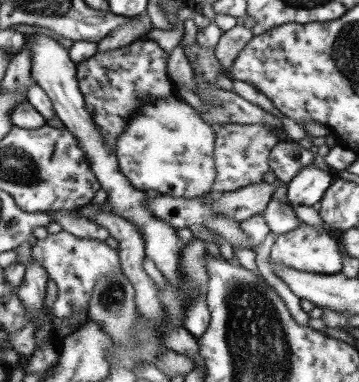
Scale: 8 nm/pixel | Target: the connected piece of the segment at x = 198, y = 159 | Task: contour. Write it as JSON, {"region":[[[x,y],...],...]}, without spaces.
{"region":[[[175,94],[143,102],[118,135],[115,154],[121,173],[135,190],[156,190],[160,195],[192,199],[211,193],[216,177],[215,140],[211,125]]]}

